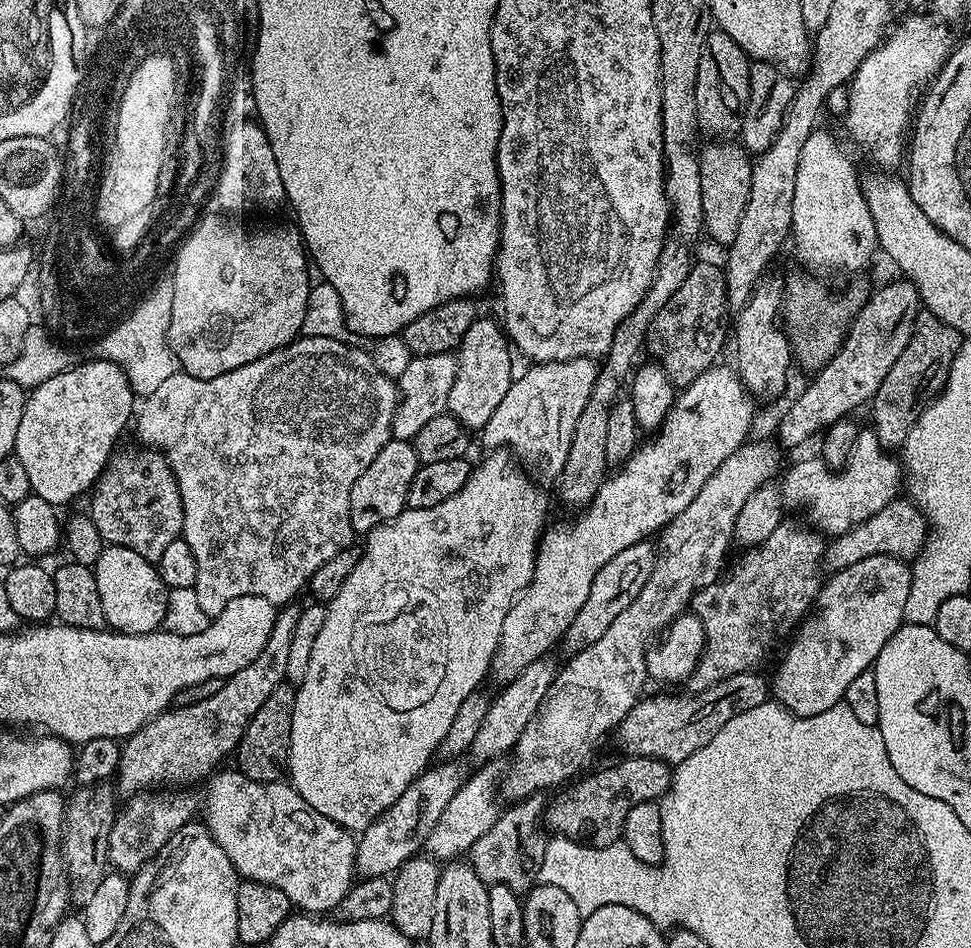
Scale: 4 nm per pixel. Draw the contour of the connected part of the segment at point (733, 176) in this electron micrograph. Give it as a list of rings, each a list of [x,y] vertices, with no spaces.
[[[708,142],[705,148],[703,145],[699,158],[703,231],[706,236],[708,232],[714,243],[730,245],[734,242],[734,234],[738,234],[738,222],[742,222],[742,210],[746,210],[746,202],[750,198],[753,161],[736,142]]]

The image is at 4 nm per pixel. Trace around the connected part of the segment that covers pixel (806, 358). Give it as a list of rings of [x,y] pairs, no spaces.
[[[803,275],[787,277],[782,305],[782,327],[788,334],[788,343],[792,345],[799,367],[801,364],[809,374],[816,374],[832,361],[836,351],[843,346],[844,335],[852,325],[856,313],[868,301],[870,292],[860,284],[852,284],[845,292],[835,296],[816,281],[819,279]]]

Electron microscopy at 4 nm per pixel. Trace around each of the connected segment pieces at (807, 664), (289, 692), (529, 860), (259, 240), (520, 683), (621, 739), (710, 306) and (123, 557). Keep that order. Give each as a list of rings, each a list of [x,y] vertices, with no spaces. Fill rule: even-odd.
[[[871,556],[854,562],[854,566],[833,571],[816,596],[814,607],[796,629],[794,636],[804,636],[804,692],[808,692],[808,712],[822,714],[830,706],[841,703],[846,686],[858,678],[858,674],[869,671],[875,665],[882,646],[905,623],[906,597],[910,595],[912,569],[905,561],[894,556]]]
[[[285,682],[270,690],[270,698],[262,702],[262,710],[250,718],[234,753],[235,767],[243,776],[259,784],[271,784],[285,775],[288,767],[292,707],[296,701],[296,688]],[[281,775],[281,776],[280,776]]]
[[[540,794],[528,796],[508,806],[508,809],[505,807],[494,826],[482,834],[482,838],[478,838],[478,842],[474,842],[472,849],[467,852],[467,859],[484,884],[504,884],[517,894],[524,894],[537,883],[546,843],[542,831],[542,817],[546,811],[544,798]]]
[[[224,214],[220,216],[208,216],[199,221],[184,236],[182,243],[175,249],[173,270],[174,276],[174,300],[173,309],[170,315],[170,326],[168,330],[168,344],[177,356],[179,367],[188,372],[194,378],[218,378],[218,374],[226,374],[230,370],[238,370],[258,358],[262,358],[271,352],[277,352],[280,348],[292,343],[301,335],[300,327],[303,324],[303,318],[306,315],[307,296],[311,292],[313,281],[308,280],[308,268],[310,269],[310,260],[306,255],[304,241],[300,235],[299,227],[288,224],[276,224],[273,228],[263,227],[242,227],[234,226],[234,222]]]
[[[552,658],[535,660],[526,666],[526,670],[522,670],[522,674],[518,674],[518,678],[503,685],[499,689],[500,693],[492,696],[492,704],[486,710],[486,718],[482,718],[482,727],[470,749],[470,756],[477,760],[477,765],[483,766],[500,758],[496,756],[507,757],[515,749],[518,738],[522,738],[522,730],[526,730],[526,722],[530,722],[538,706],[542,706],[557,671],[558,664]]]
[[[759,671],[734,674],[734,678],[726,678],[705,692],[683,694],[684,696],[648,696],[636,701],[636,705],[626,714],[626,718],[615,729],[614,737],[620,743],[625,757],[645,756],[655,760],[663,760],[669,766],[682,763],[694,750],[706,746],[730,718],[742,714],[746,710],[754,710],[754,706],[769,703],[769,681],[760,677]]]
[[[693,263],[686,282],[674,290],[670,302],[658,310],[658,314],[652,319],[652,325],[648,328],[646,341],[647,351],[652,351],[651,359],[662,366],[670,378],[670,382],[677,389],[683,390],[694,382],[707,368],[713,367],[724,348],[724,339],[730,336],[730,309],[728,307],[728,295],[726,294],[726,282],[724,281],[724,269],[717,264]]]
[[[109,544],[101,550],[94,565],[98,594],[102,598],[105,625],[122,634],[150,634],[164,624],[168,613],[169,589],[164,587],[160,569],[126,546]]]

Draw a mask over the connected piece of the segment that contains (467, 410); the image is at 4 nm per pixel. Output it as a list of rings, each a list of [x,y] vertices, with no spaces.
[[[477,318],[466,330],[456,357],[456,373],[454,384],[450,386],[447,415],[454,417],[462,427],[469,430],[482,430],[486,422],[498,410],[502,398],[506,398],[506,390],[510,390],[514,379],[512,372],[513,349],[501,325],[492,320]]]

